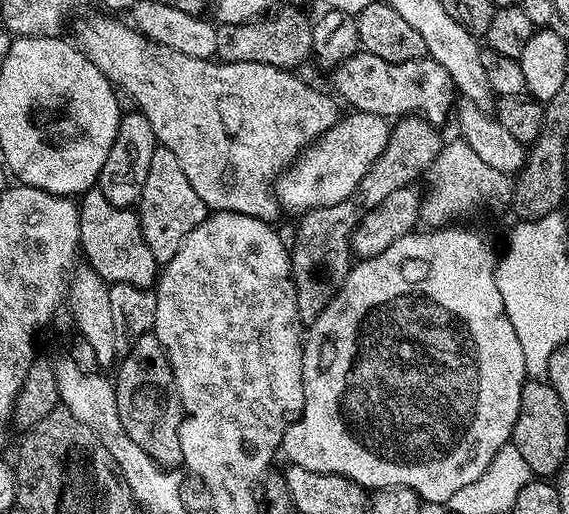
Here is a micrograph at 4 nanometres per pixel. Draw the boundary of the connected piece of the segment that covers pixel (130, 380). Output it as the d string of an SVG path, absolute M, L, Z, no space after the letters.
M152 333L142 335L129 344L130 352L121 356L117 364L118 376L113 376L112 382L116 393L116 410L120 412L120 425L124 425L124 433L152 457L163 469L174 469L182 463L180 453L180 425L182 424L182 402L174 384L174 374L170 368L168 357L160 345L160 341Z

